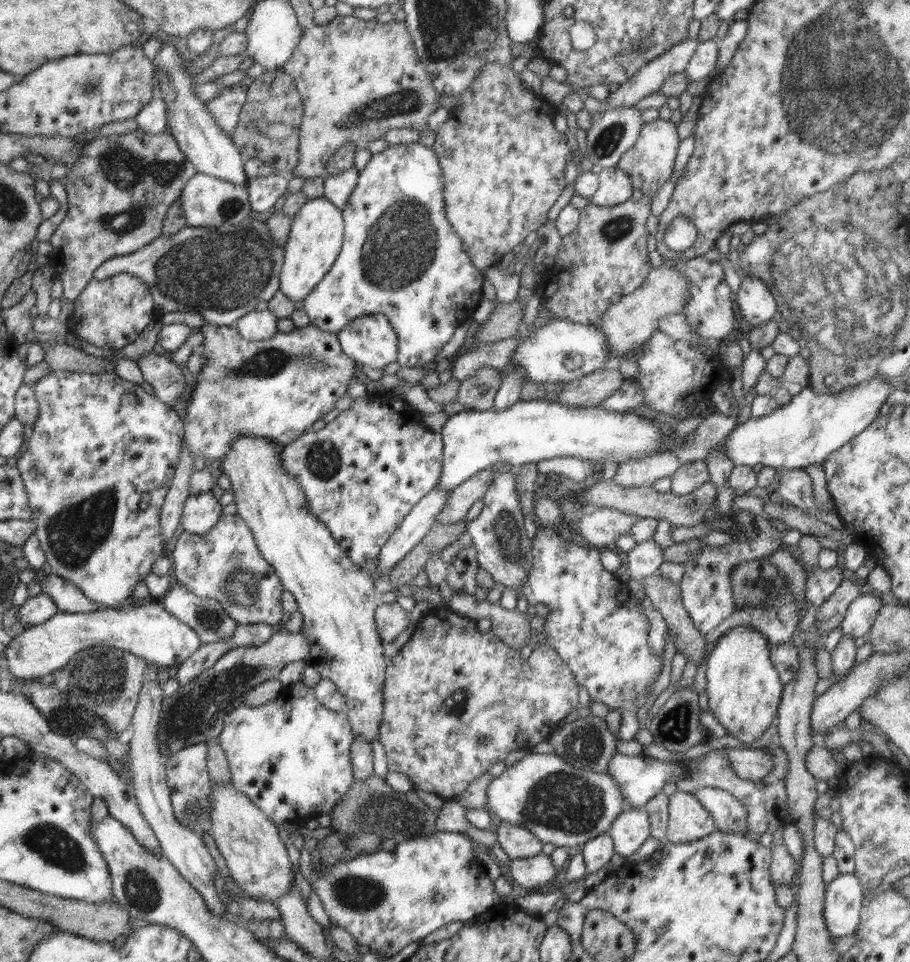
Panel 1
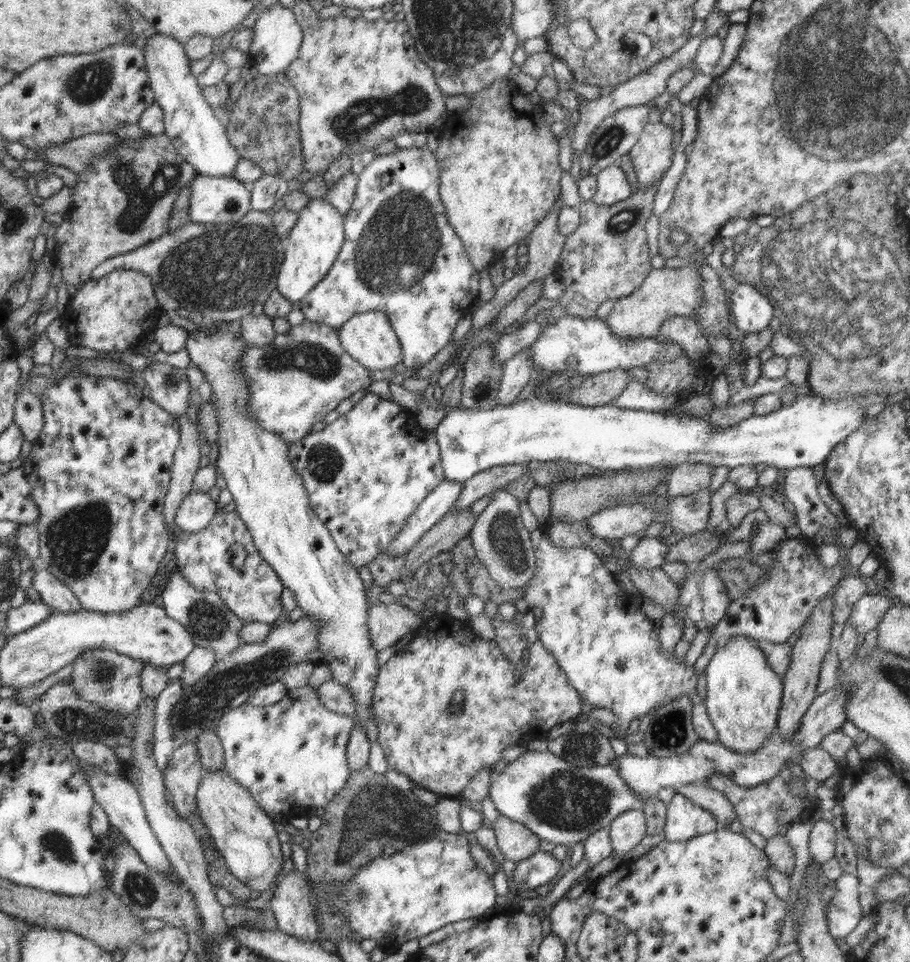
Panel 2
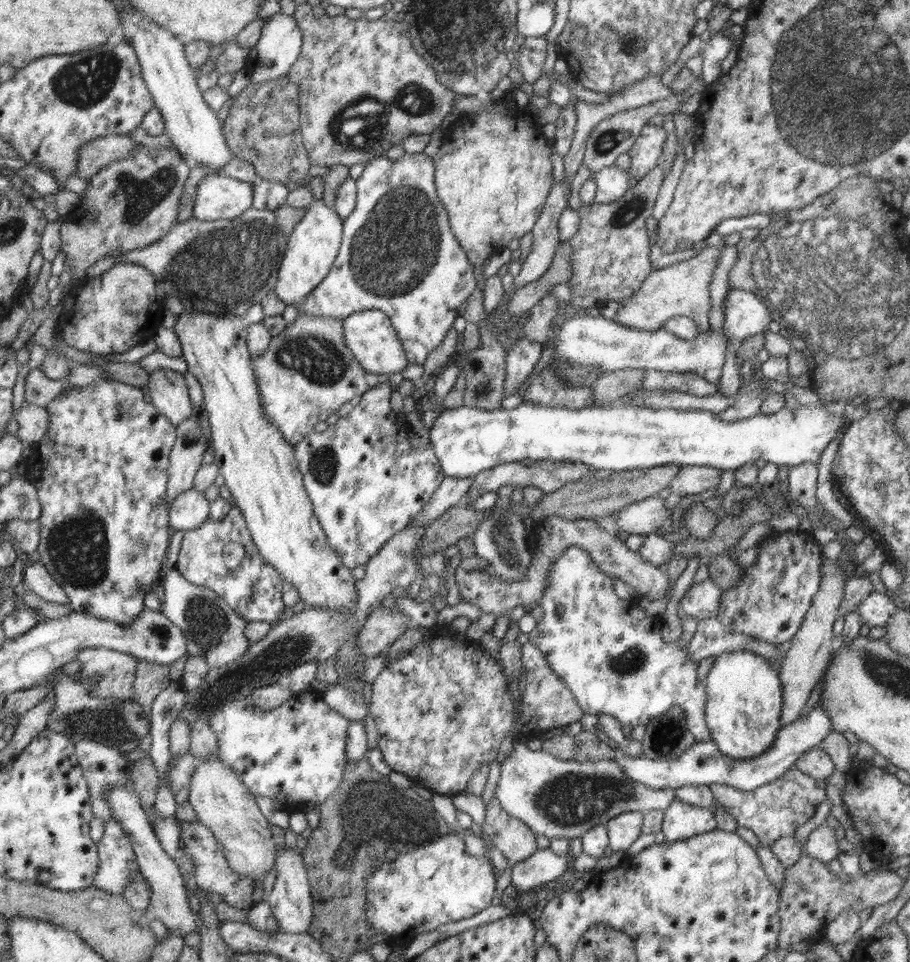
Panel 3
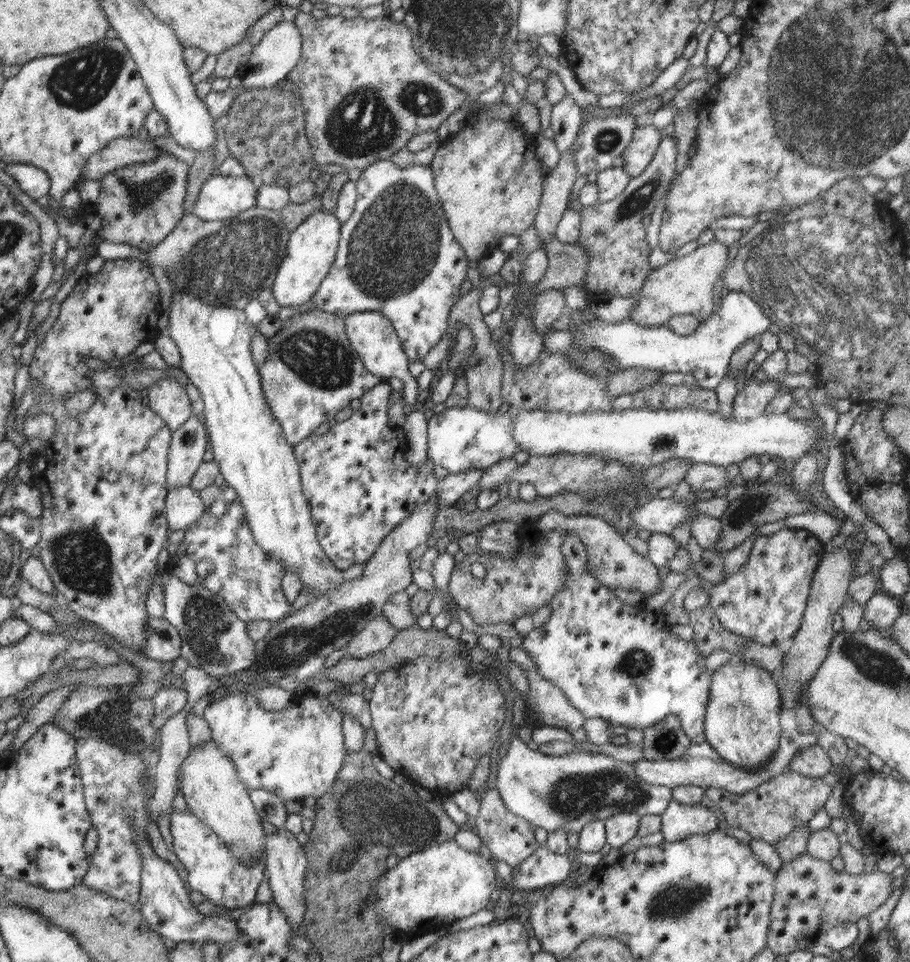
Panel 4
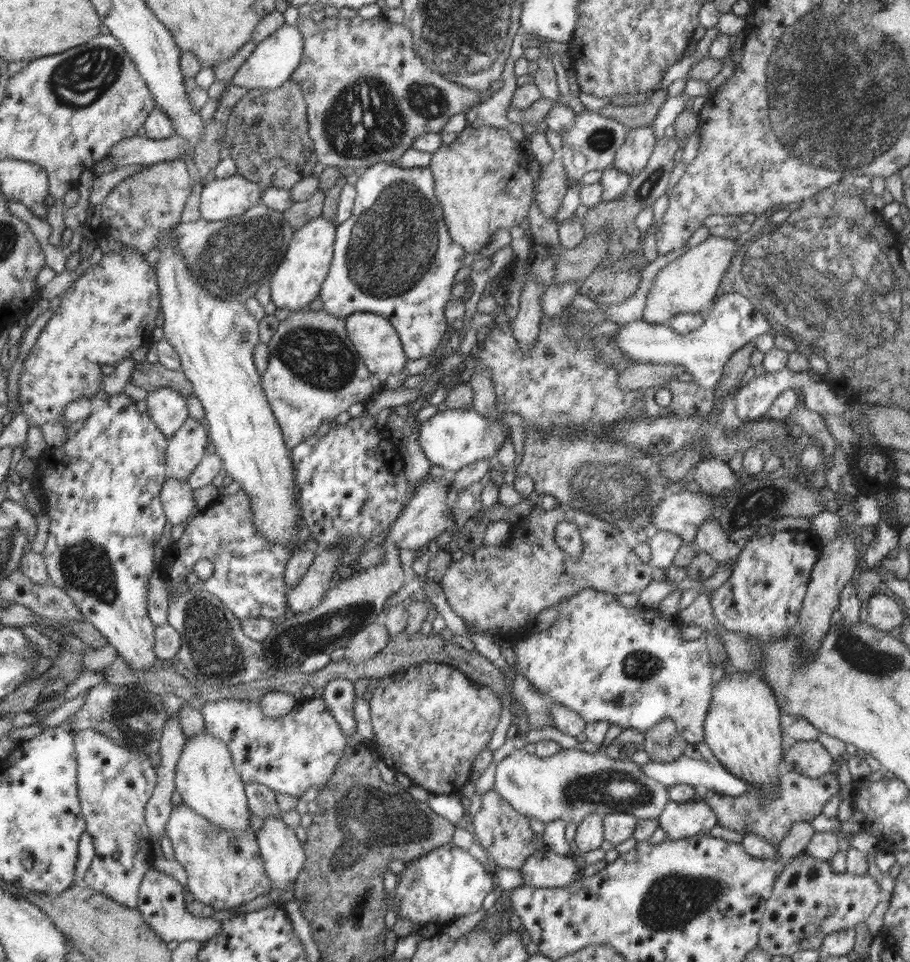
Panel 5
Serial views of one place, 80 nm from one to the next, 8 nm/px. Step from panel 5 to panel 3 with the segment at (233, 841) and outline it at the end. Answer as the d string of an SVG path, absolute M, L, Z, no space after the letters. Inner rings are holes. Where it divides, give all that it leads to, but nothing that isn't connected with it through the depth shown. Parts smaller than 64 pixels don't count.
M180 821L182 827L182 847L188 853L188 857L194 861L196 874L193 883L198 885L200 891L219 894L222 900L238 909L248 909L254 902L252 901L253 891L255 890L254 880L244 878L229 865L223 854L223 845L213 836L210 830L206 829L199 821L184 822Z

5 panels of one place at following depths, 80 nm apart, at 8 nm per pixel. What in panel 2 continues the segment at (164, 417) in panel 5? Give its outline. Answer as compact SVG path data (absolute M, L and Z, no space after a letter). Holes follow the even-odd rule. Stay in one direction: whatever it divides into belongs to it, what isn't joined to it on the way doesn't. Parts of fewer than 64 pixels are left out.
M152 363L141 373L152 393L150 399L176 419L186 415L189 406L191 387L185 372L170 364Z

